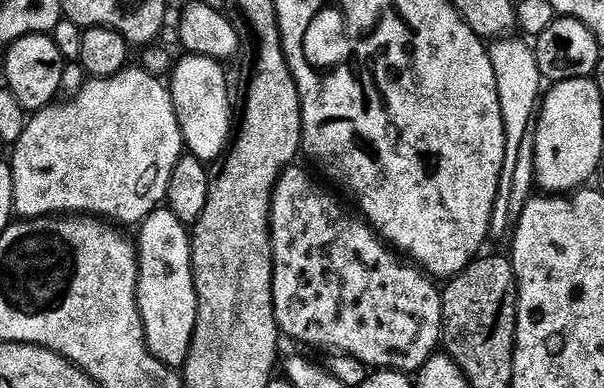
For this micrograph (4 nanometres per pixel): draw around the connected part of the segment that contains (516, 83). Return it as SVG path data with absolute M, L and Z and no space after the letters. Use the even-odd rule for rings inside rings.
M503 36L491 41L488 46L488 53L492 60L492 72L496 76L502 123L506 133L504 164L498 181L499 199L492 210L492 220L495 225L511 221L512 210L510 214L510 202L506 198L510 198L514 194L514 181L518 178L518 161L522 158L522 141L525 138L527 141L528 135L531 133L532 123L535 121L536 111L540 106L540 95L544 90L544 79L534 55L533 45L529 41L521 42L520 39L514 37Z

